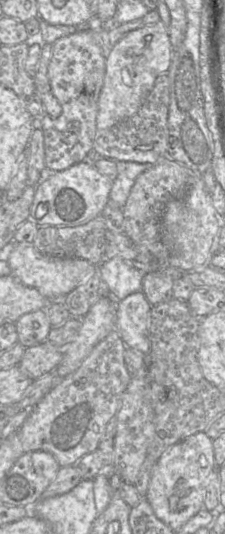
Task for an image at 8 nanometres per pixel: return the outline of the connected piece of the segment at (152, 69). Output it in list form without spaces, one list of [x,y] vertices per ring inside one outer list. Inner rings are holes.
[[[161,21],[129,31],[114,45],[105,59],[105,75],[98,99],[97,129],[109,128],[139,110],[156,78],[167,72],[171,51],[170,37]]]

